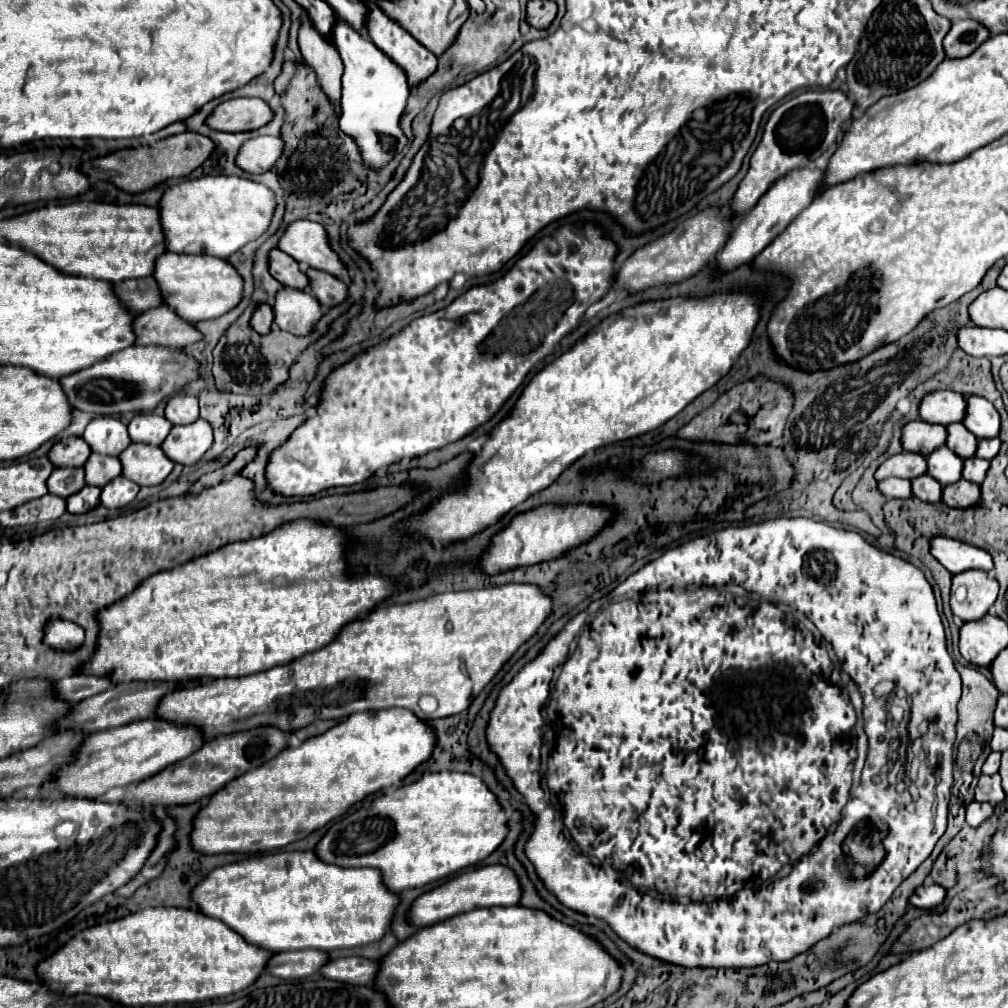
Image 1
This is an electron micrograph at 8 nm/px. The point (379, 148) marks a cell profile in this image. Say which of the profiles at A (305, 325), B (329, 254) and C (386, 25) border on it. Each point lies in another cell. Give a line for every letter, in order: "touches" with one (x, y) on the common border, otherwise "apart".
A: apart
B: apart
C: touches (389, 58)

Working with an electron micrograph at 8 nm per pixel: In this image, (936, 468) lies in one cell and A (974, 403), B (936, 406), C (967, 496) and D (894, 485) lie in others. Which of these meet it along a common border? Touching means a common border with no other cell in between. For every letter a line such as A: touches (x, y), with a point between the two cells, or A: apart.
A: apart
B: apart
C: touches (953, 483)
D: apart

